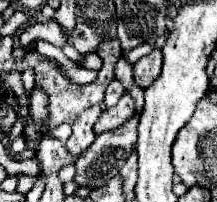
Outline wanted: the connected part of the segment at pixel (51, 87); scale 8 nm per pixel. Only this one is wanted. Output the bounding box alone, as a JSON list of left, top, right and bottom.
[35,38,123,132]

